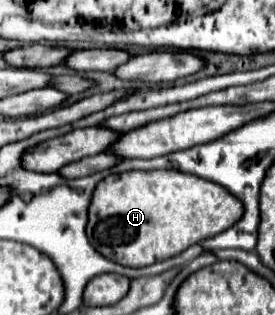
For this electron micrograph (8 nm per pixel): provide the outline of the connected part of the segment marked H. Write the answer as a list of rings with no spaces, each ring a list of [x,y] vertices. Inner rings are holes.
[[[128,171],[120,175],[108,175],[94,191],[92,205],[88,209],[88,239],[92,247],[126,267],[146,267],[164,259],[170,259],[184,249],[210,239],[230,229],[244,215],[244,205],[228,189],[206,181],[202,177],[182,171]]]

